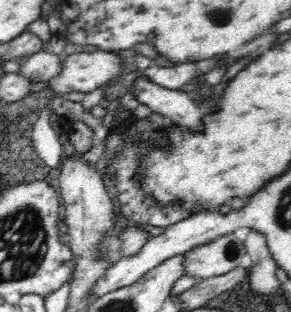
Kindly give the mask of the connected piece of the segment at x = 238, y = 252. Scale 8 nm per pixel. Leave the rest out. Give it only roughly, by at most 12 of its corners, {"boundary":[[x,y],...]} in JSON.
{"boundary":[[231,233],[182,254],[185,277],[225,275],[246,264]]}

